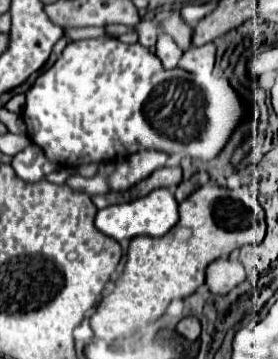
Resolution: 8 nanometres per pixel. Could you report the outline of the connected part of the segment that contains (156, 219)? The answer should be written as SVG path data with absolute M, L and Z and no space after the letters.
M155 189L155 191L151 191L149 195L145 195L141 199L135 199L135 201L129 201L129 203L121 203L121 205L111 205L111 207L105 207L105 209L97 211L95 227L103 235L109 235L109 237L121 241L121 239L133 239L137 235L161 237L177 221L179 221L179 213L177 213L177 201L175 201L173 193L169 189Z

